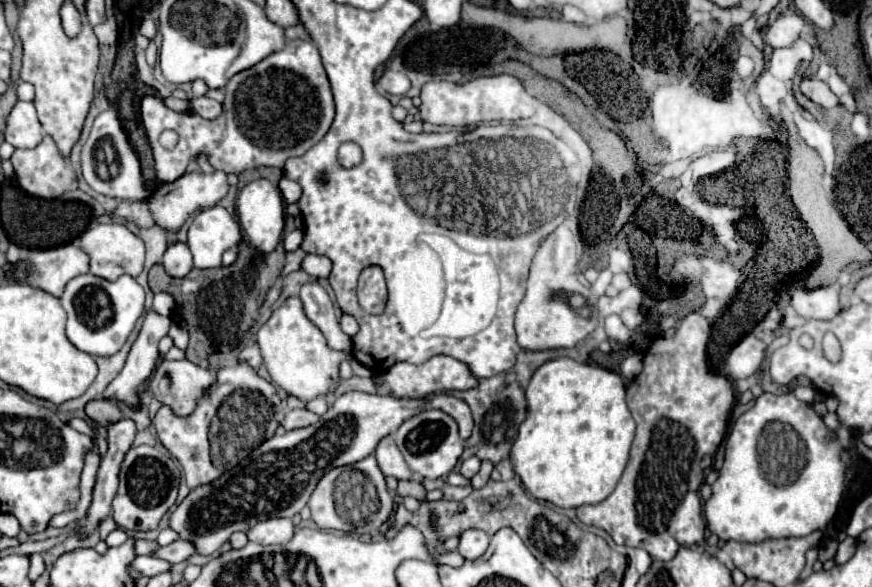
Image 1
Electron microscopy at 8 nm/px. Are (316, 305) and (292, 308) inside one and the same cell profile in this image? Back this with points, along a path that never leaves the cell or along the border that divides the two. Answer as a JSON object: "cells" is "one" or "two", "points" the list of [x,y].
{"cells":"two","points":[[299,296],[306,317],[322,331],[328,347],[334,351],[342,352],[345,356],[351,358]]}

